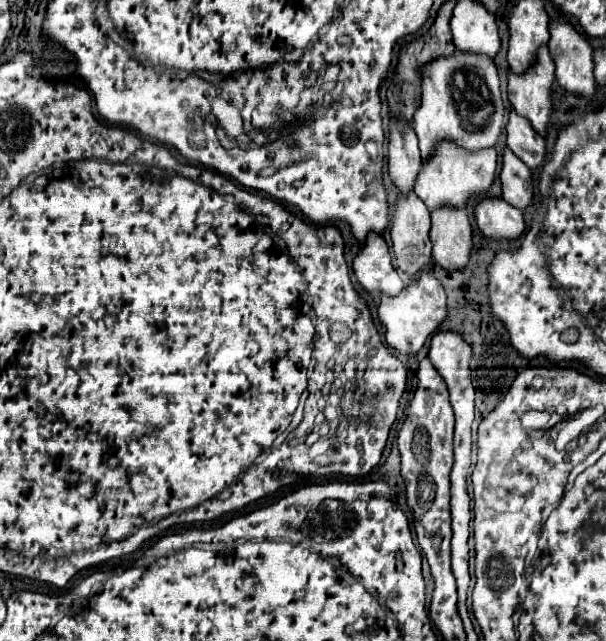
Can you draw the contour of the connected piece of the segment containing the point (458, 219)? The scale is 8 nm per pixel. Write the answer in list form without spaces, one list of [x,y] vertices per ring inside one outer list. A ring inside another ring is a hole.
[[[439,208],[431,212],[431,242],[435,262],[453,272],[467,266],[473,250],[473,228],[465,210]]]

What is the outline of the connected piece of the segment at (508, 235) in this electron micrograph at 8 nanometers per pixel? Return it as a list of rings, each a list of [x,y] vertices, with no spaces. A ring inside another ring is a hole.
[[[483,200],[475,208],[475,220],[483,236],[489,240],[515,242],[525,230],[523,214],[517,208],[511,208],[505,200]]]

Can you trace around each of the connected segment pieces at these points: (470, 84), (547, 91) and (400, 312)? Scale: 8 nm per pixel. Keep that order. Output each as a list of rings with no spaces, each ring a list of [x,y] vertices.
[[[457,50],[455,56],[449,56],[447,60],[435,60],[435,64],[423,72],[423,96],[413,122],[423,162],[427,162],[435,148],[443,142],[453,142],[455,146],[469,152],[493,148],[501,136],[503,126],[505,106],[501,100],[499,76],[491,60]]]
[[[543,48],[539,52],[539,64],[527,72],[527,76],[509,74],[509,100],[513,110],[531,122],[535,132],[547,136],[547,126],[553,112],[553,98],[551,98],[551,84],[555,74],[555,64]]]
[[[421,274],[413,284],[405,286],[395,298],[383,296],[379,302],[379,322],[385,328],[385,342],[401,354],[415,354],[423,348],[427,338],[435,334],[447,318],[447,296],[439,280],[429,274]]]

